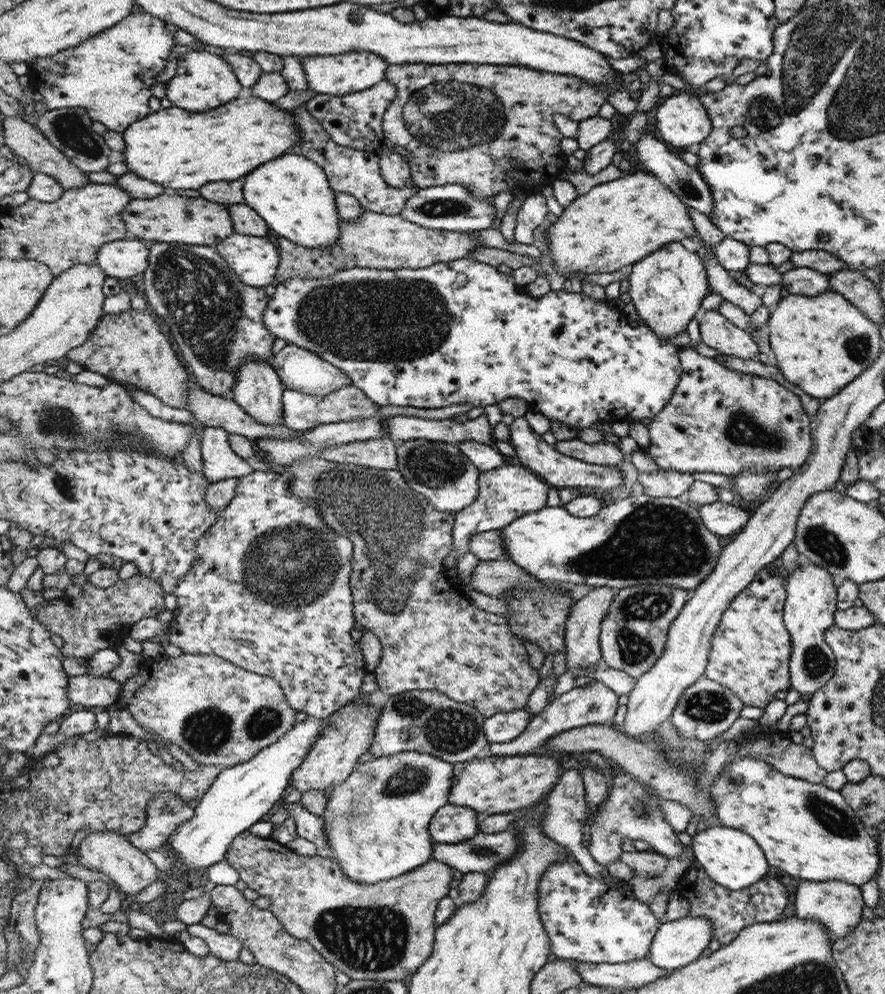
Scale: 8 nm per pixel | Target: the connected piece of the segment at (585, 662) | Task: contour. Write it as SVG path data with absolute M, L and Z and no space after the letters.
M609 586L594 587L586 596L577 600L572 606L567 618L567 634L565 653L567 656L567 671L574 672L575 678L580 670L600 664L603 660L600 646L600 624L607 615L616 591Z

